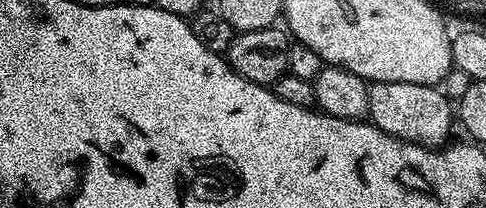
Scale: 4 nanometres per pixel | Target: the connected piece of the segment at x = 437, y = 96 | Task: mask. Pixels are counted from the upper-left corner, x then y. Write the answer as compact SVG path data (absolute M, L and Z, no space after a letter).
M379 82L369 84L369 114L368 119L379 130L387 135L402 140L405 144L418 144L424 148L442 147L450 139L449 131L455 128L455 108L449 105L447 97L441 93L440 87L432 84L416 84L415 82Z

